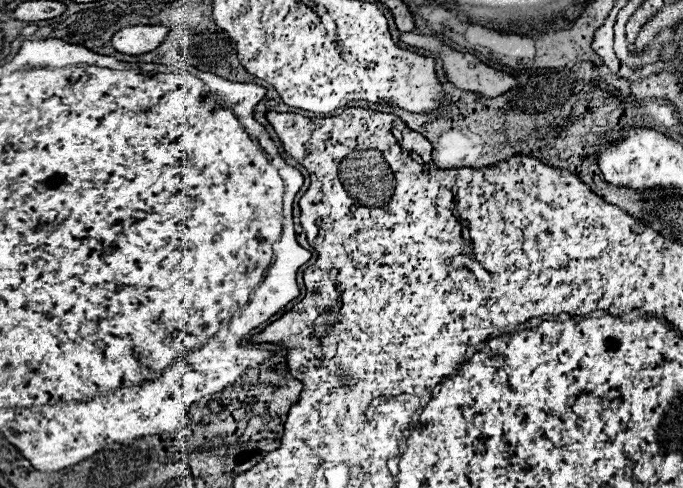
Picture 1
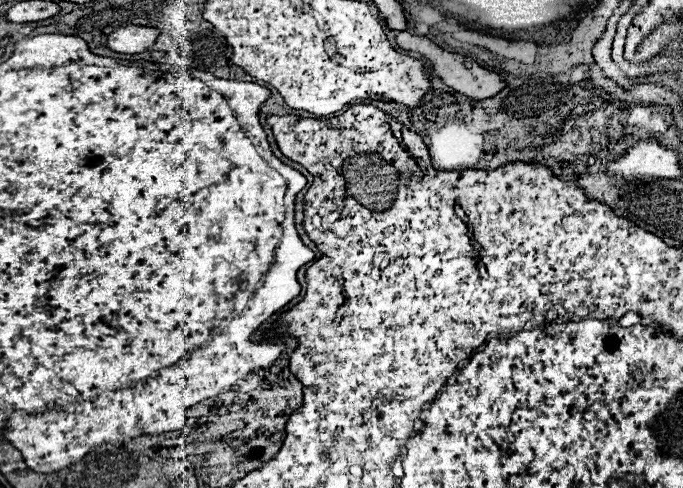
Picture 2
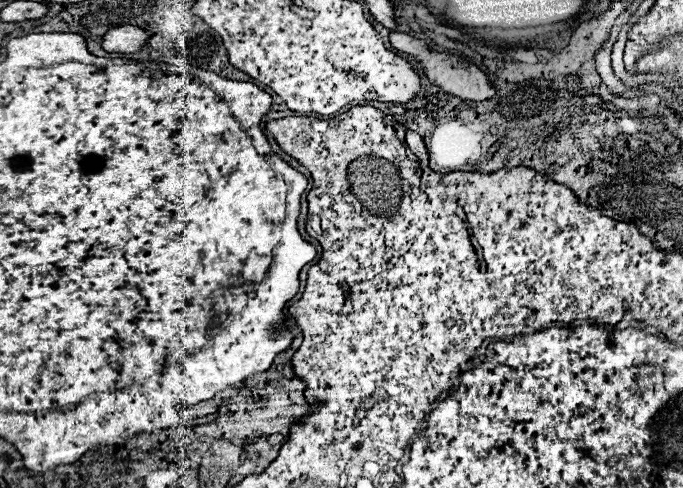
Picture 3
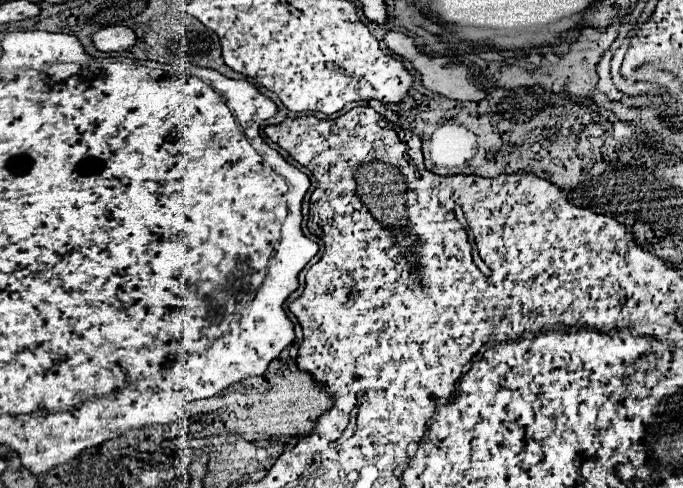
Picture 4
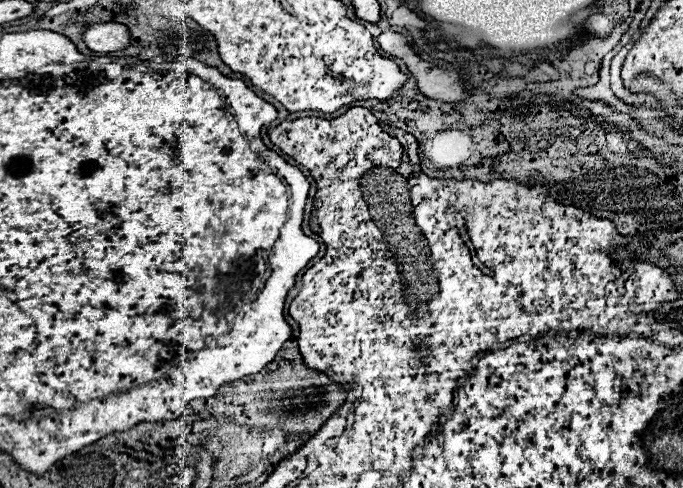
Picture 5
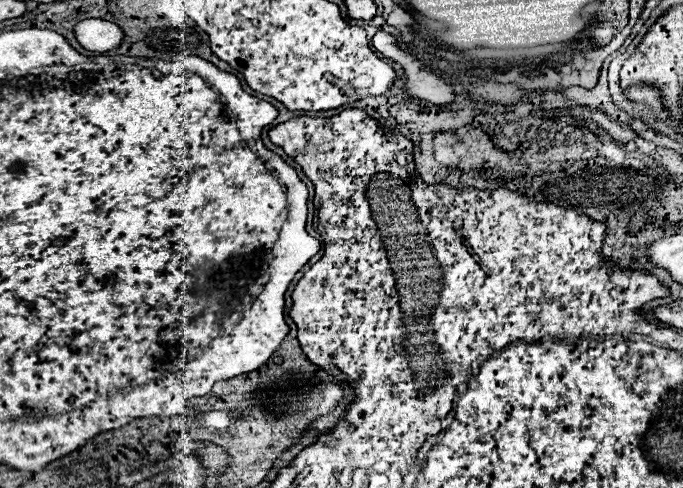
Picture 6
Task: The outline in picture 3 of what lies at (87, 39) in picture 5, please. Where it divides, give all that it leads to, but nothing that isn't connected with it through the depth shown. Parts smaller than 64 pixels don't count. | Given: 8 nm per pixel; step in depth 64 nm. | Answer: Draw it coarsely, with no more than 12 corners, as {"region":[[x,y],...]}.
{"region":[[116,26],[102,36],[106,52],[138,52],[150,34]]}

